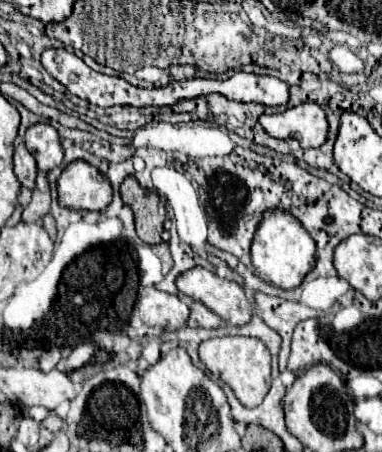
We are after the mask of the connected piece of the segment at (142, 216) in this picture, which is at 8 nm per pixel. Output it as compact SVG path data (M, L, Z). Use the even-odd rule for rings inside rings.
M127 177L123 181L121 197L135 213L139 239L149 245L159 245L163 241L161 233L165 231L163 225L167 221L167 209L161 197L153 191L141 189L133 177Z

